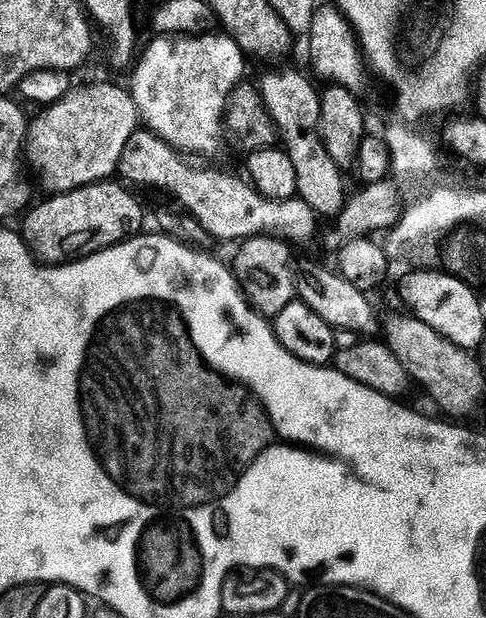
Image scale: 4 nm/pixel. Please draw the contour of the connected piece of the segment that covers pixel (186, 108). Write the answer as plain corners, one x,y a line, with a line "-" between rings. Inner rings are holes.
205,34
201,36
177,35
175,38
156,38
156,41
145,50
144,57
142,57
141,60
139,57
139,59
135,61
134,71
131,73
133,76
132,84
130,83
130,91
140,111
140,119
146,125
148,131
157,135
158,138
164,140
170,146
176,148
180,153
191,154
196,158
208,158
206,156
216,156
219,154
220,147
224,144
224,136
226,137
226,113
232,99
232,93
240,87
242,81
245,79
244,60
246,60
246,53
232,41
231,36
227,34
219,34
220,36
214,35
215,34

